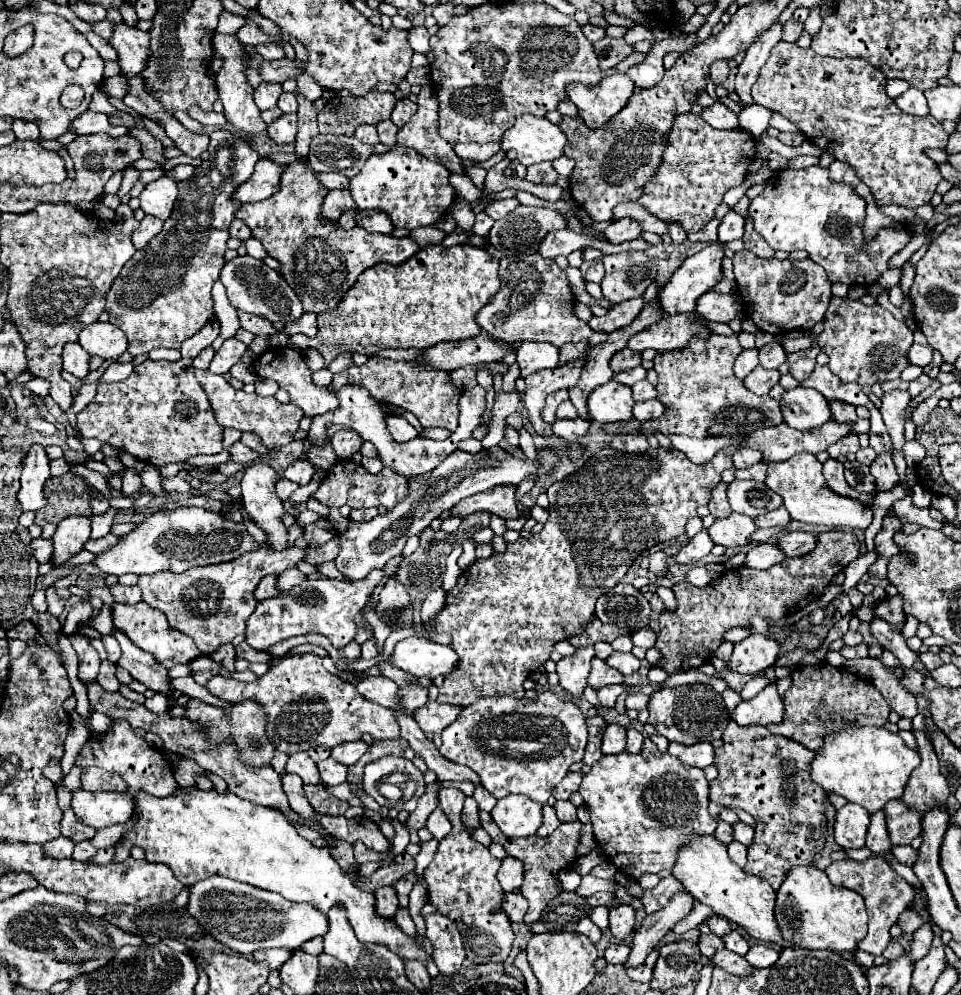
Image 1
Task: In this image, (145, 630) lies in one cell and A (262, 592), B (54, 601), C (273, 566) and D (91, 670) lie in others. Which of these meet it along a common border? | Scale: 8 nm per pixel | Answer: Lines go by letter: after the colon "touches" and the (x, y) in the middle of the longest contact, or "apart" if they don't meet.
A: apart
B: apart
C: touches (172, 626)
D: apart

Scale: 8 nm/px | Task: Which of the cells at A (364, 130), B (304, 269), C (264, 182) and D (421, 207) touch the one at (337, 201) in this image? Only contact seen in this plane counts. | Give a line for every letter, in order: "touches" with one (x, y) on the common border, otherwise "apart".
A: apart
B: touches (322, 207)
C: apart
D: touches (352, 197)

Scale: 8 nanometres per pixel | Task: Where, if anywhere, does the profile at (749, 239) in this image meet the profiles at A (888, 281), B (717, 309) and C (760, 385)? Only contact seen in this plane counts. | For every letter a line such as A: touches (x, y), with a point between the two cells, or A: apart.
A: apart
B: apart
C: apart

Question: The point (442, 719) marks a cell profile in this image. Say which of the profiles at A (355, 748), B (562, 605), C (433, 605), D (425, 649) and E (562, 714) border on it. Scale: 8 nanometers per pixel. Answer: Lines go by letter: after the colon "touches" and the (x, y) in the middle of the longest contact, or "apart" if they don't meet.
A: apart
B: touches (449, 703)
C: apart
D: apart
E: touches (452, 722)

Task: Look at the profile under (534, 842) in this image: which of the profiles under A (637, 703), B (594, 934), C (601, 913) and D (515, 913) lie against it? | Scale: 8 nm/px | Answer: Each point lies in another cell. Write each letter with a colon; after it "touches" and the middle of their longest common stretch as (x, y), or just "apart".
A: apart
B: touches (544, 909)
C: apart
D: touches (527, 905)

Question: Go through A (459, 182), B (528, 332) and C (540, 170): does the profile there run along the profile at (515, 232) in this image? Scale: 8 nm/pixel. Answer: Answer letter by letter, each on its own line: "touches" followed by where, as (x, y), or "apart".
A: apart
B: touches (521, 255)
C: apart

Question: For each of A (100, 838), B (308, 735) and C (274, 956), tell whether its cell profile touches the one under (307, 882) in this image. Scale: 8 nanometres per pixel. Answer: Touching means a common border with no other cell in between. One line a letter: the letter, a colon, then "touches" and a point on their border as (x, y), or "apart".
A: touches (129, 826)
B: apart
C: apart

